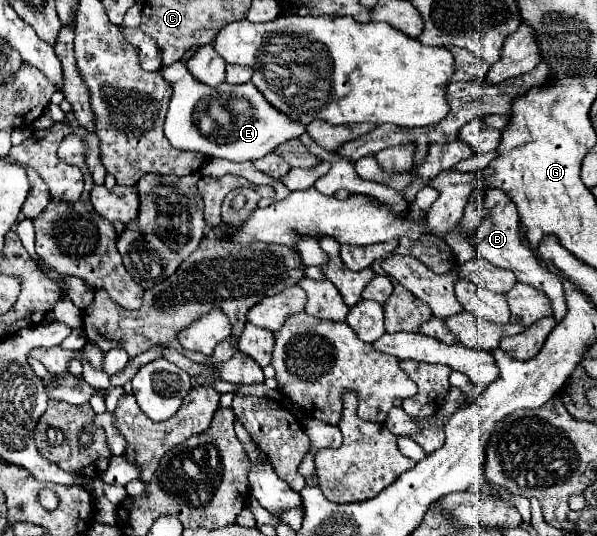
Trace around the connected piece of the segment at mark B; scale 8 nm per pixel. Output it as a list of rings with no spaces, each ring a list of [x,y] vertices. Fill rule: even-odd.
[[[491,188],[487,192],[487,198],[485,198],[485,206],[489,210],[489,218],[483,220],[477,228],[477,234],[475,234],[475,248],[477,248],[477,254],[483,256],[485,260],[489,260],[491,264],[495,266],[501,266],[501,268],[507,268],[507,270],[513,270],[517,274],[517,280],[523,282],[523,284],[529,284],[529,286],[535,286],[537,290],[545,292],[553,304],[553,312],[555,312],[555,320],[561,320],[567,312],[567,306],[565,306],[565,294],[563,294],[563,282],[561,282],[561,276],[555,274],[555,272],[549,272],[545,266],[541,266],[541,262],[537,262],[535,258],[535,252],[523,244],[521,240],[521,232],[519,232],[519,216],[517,216],[517,208],[513,206],[513,202],[497,188]]]

